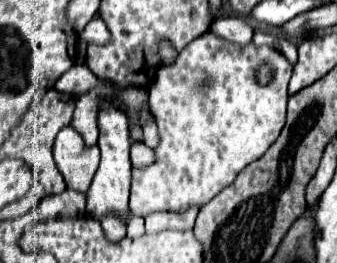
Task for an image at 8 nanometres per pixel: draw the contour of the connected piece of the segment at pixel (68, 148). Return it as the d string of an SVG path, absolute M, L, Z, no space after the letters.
M66 125L56 135L54 161L66 185L86 193L100 163L100 149L98 145L88 147L76 129Z

